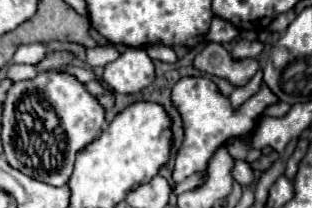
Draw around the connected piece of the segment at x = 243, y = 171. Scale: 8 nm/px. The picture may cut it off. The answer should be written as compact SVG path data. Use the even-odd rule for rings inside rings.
M237 159L235 165L233 165L233 169L231 169L231 175L233 175L233 179L239 181L243 187L253 181L253 171L251 171L251 167L249 167L247 161L239 161L239 159Z

